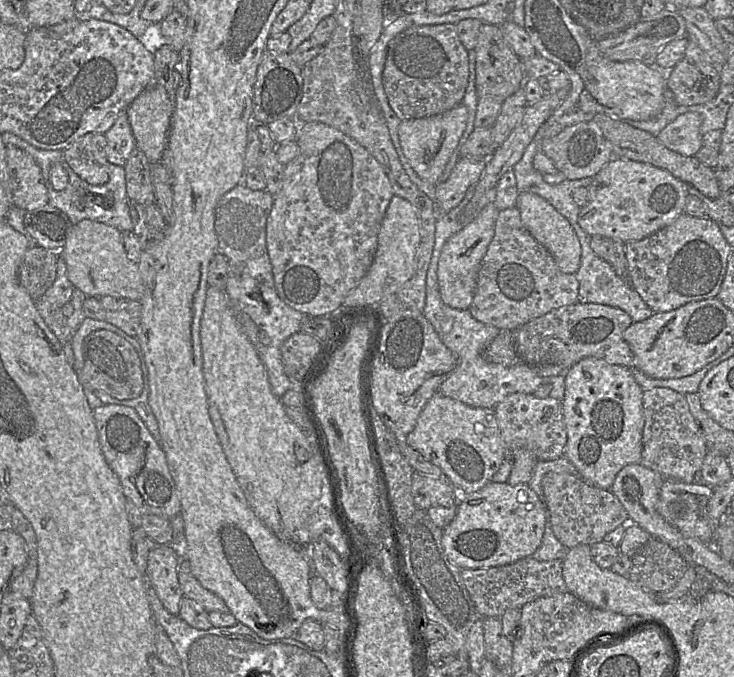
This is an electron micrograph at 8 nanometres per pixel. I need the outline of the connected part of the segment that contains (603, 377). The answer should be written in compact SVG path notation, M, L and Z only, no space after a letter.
M595 357L583 358L568 368L563 375L565 394L561 402L567 434L564 456L575 466L583 480L598 488L610 490L623 467L640 463L641 460L645 424L642 405L643 389L636 382L629 368L609 364Z

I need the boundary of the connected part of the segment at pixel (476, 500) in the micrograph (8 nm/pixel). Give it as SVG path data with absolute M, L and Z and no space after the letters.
M489 481L480 490L460 495L457 512L443 529L442 546L447 558L460 569L488 569L513 564L531 555L540 547L545 530L543 504L528 484L515 486Z

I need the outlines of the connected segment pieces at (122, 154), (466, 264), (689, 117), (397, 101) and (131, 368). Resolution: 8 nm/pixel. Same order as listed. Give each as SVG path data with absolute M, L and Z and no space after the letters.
M122 111L115 123L105 133L106 157L109 163L124 166L136 147L126 111Z
M488 203L473 221L445 243L438 262L437 276L441 299L449 307L469 309L475 294L482 259L495 233L498 213L499 210L494 203Z
M686 112L667 124L656 138L668 149L683 156L695 156L702 147L700 126L702 116L697 112Z
M454 24L411 26L388 43L382 82L388 103L401 121L435 116L462 103L468 79L468 50L459 40Z
M108 330L92 332L84 340L83 359L78 378L84 389L103 391L119 400L134 399L142 393L144 379L141 362L133 346L121 336Z

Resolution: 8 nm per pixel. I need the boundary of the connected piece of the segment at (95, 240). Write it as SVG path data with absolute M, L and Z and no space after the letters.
M84 219L73 225L64 247L57 253L63 257L67 277L86 297L116 296L126 301L141 301L145 285L138 265L127 258L121 232L113 226Z

